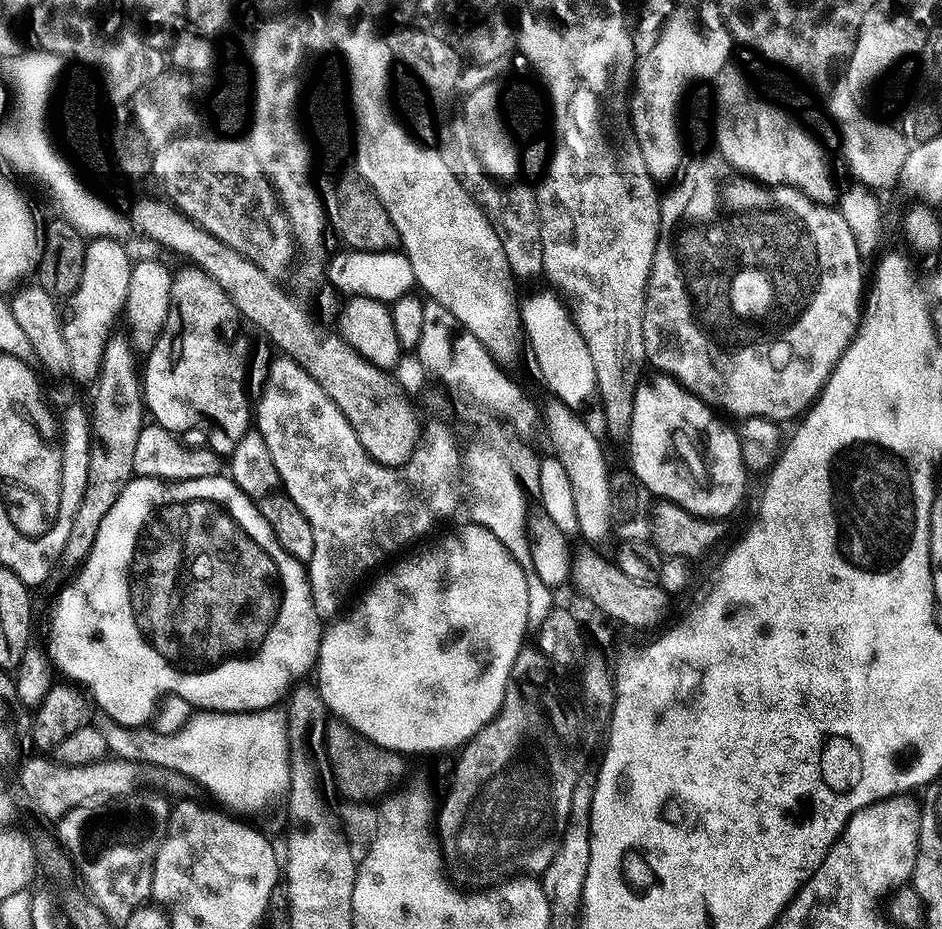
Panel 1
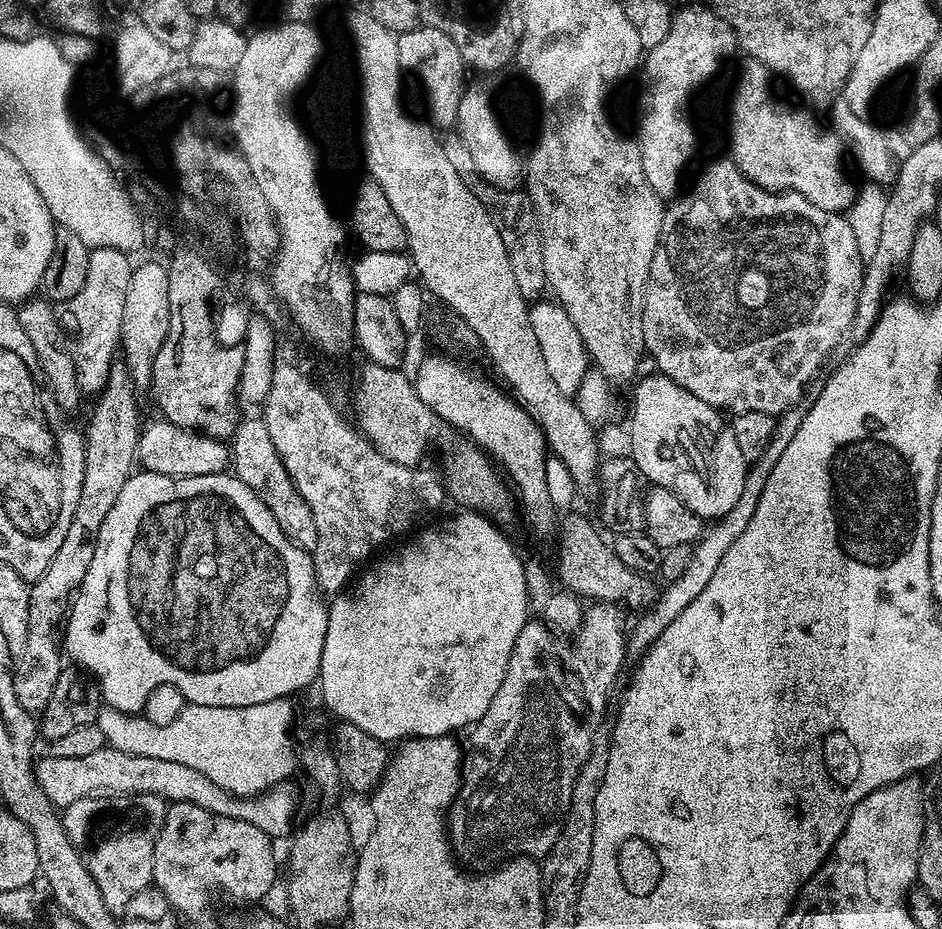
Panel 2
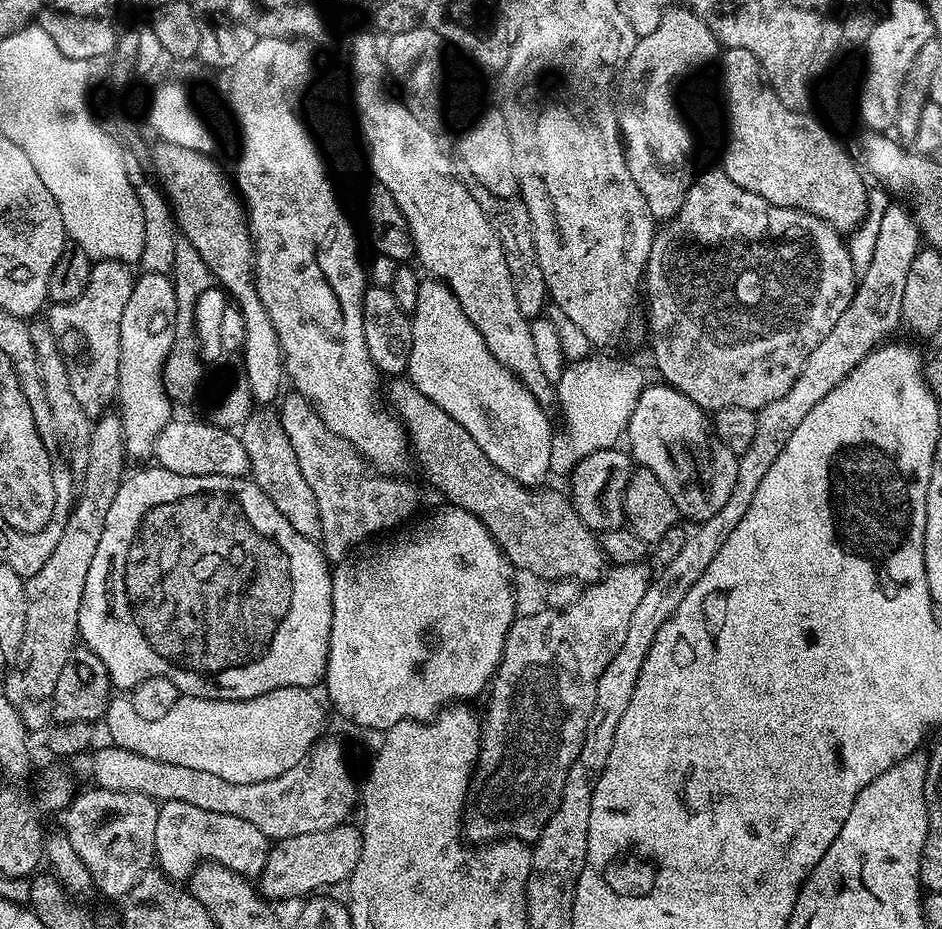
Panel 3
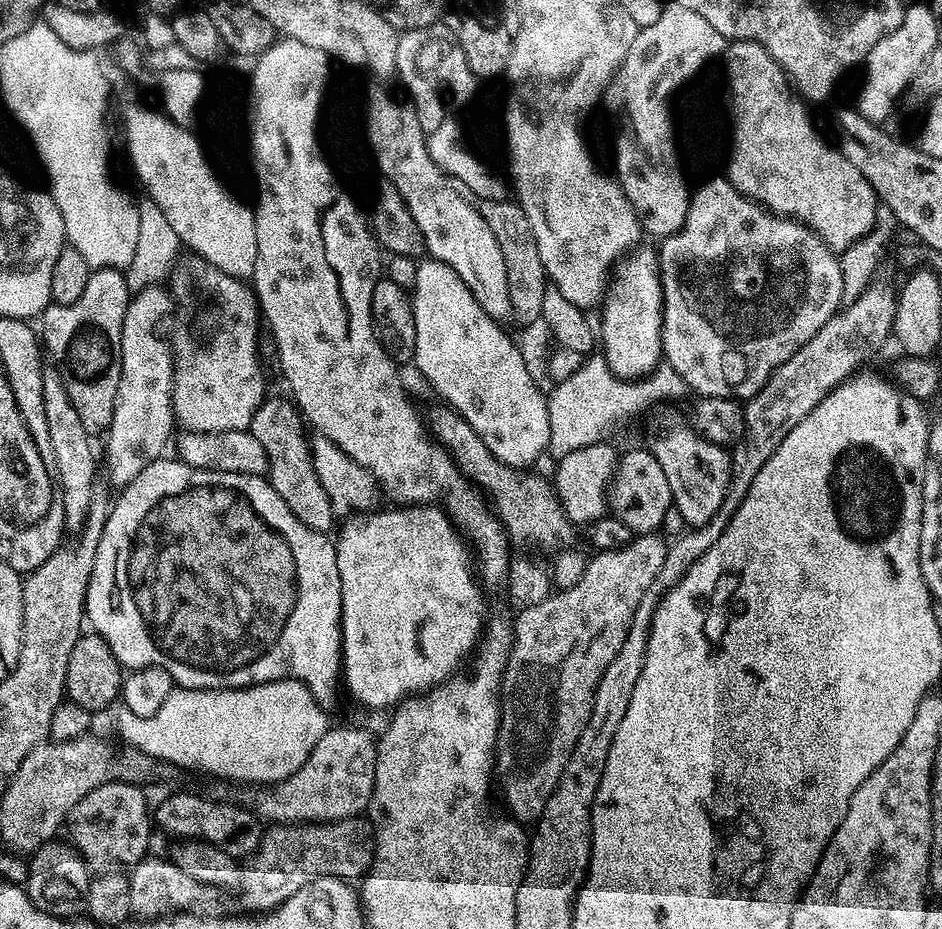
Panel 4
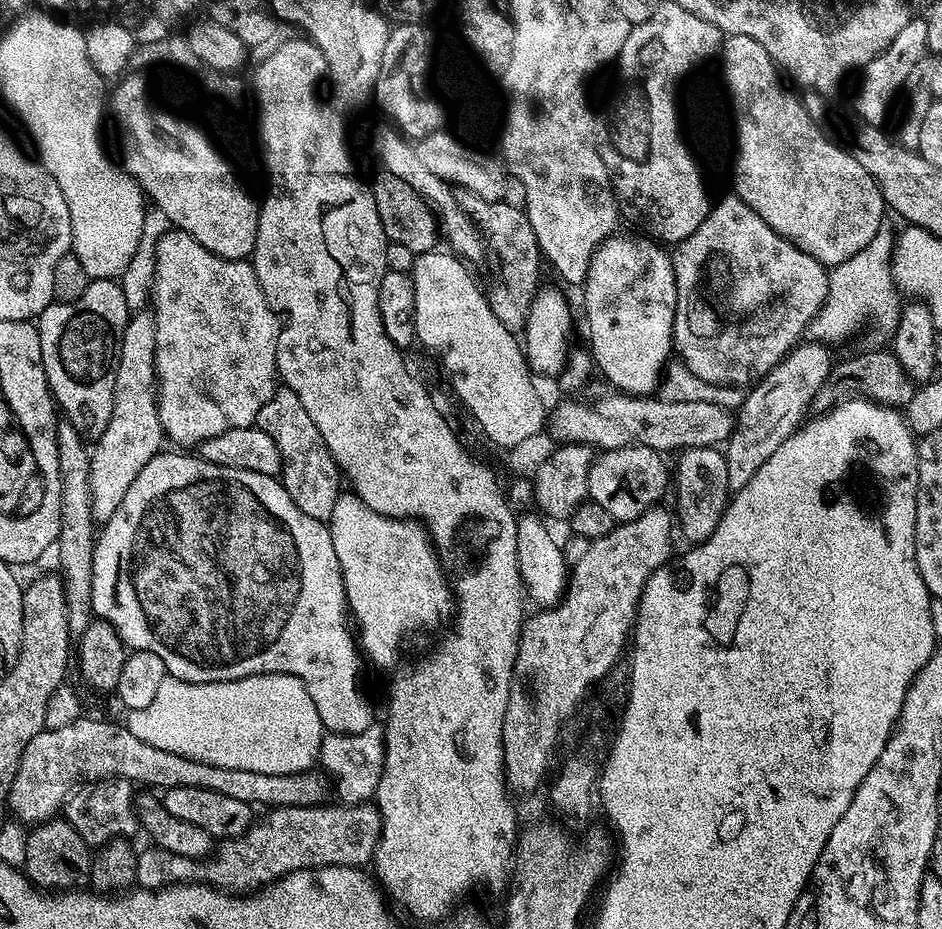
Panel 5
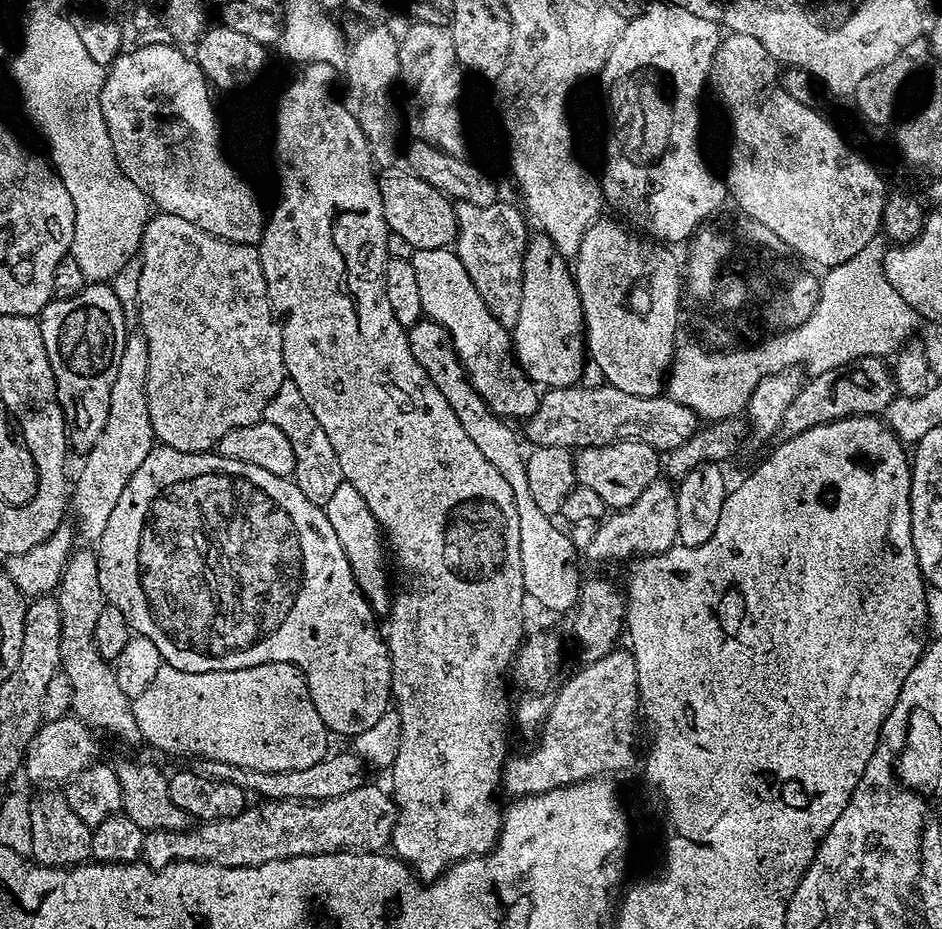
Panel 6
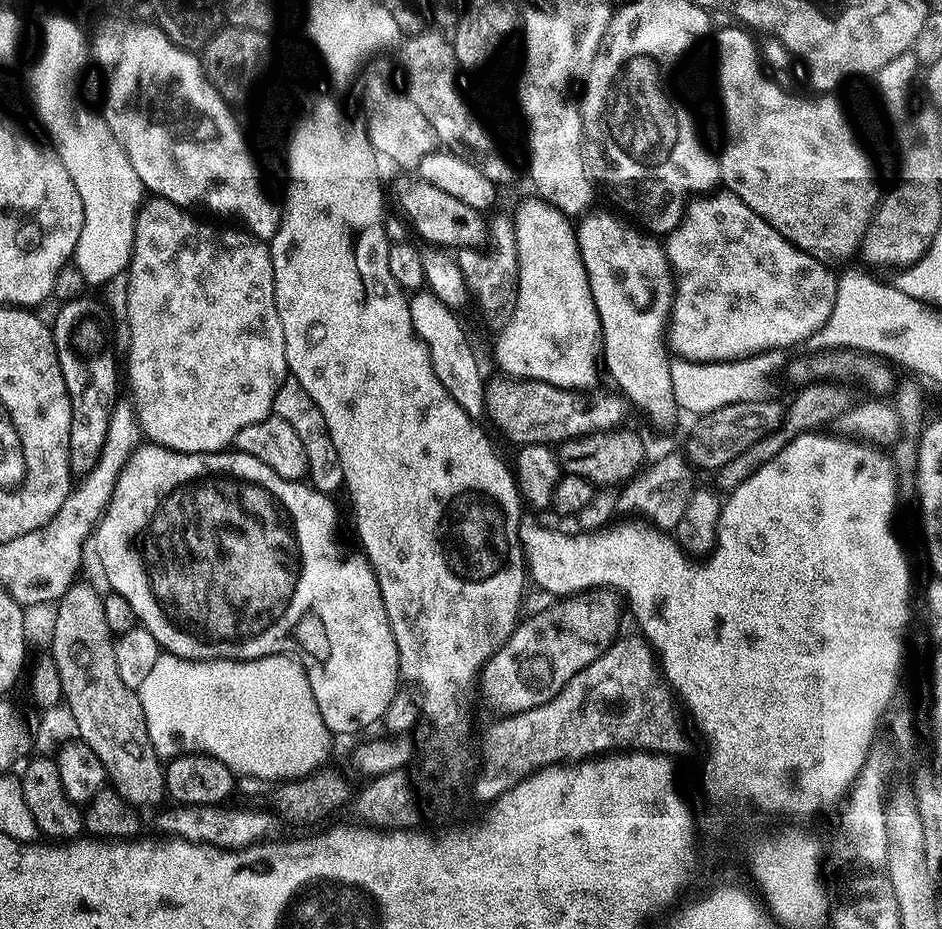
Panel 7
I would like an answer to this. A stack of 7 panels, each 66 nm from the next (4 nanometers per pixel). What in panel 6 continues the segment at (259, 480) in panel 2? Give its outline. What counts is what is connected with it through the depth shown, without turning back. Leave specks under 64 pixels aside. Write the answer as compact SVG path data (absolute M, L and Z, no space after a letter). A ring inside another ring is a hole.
M285 379L282 386L278 386L278 394L270 398L270 402L264 411L266 422L278 426L286 438L290 438L290 446L294 446L294 460L296 462L296 474L294 482L310 498L310 502L318 505L326 505L338 490L338 486L344 481L342 466L338 466L338 454L334 454L334 445L330 443L330 438L326 435L326 430L322 430L322 425L318 423L318 418L314 418L314 410L306 406L306 398L294 386L294 382Z

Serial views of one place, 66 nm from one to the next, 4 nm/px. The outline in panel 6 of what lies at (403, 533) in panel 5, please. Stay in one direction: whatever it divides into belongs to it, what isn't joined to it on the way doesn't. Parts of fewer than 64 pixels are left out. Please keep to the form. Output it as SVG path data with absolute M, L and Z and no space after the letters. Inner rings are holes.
M344 480L334 490L330 502L323 505L324 512L330 518L330 526L334 526L334 536L342 542L342 550L346 550L346 558L350 562L350 570L356 579L364 597L372 606L373 613L387 613L390 608L390 595L388 596L388 564L384 561L384 548L386 540L380 531L380 523L370 514L370 506L366 506L362 494Z

